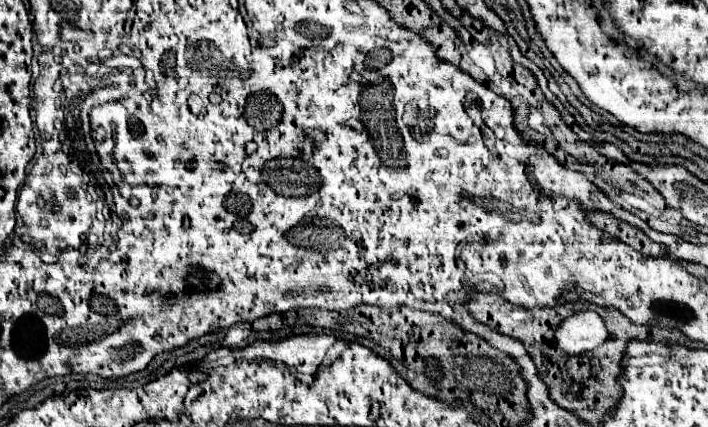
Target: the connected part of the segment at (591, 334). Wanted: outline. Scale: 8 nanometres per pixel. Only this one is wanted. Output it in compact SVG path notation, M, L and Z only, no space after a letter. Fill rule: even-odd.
M578 312L556 330L556 344L578 354L600 346L608 338L606 326L596 312Z

